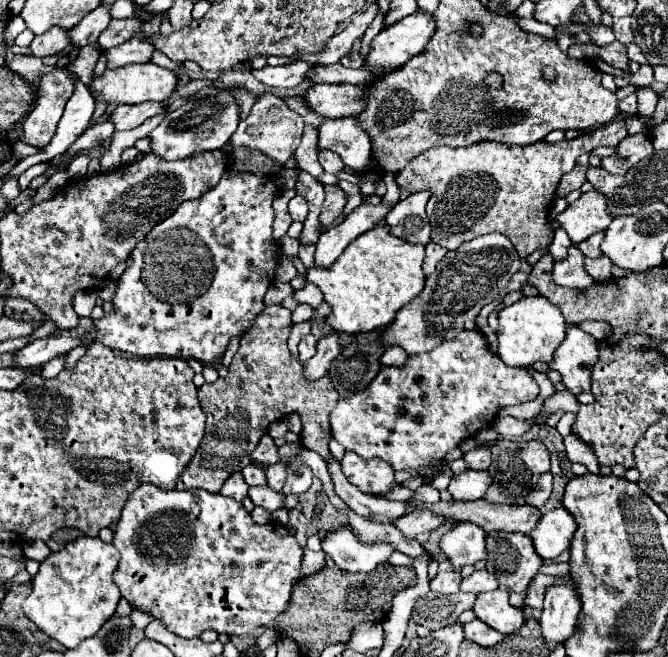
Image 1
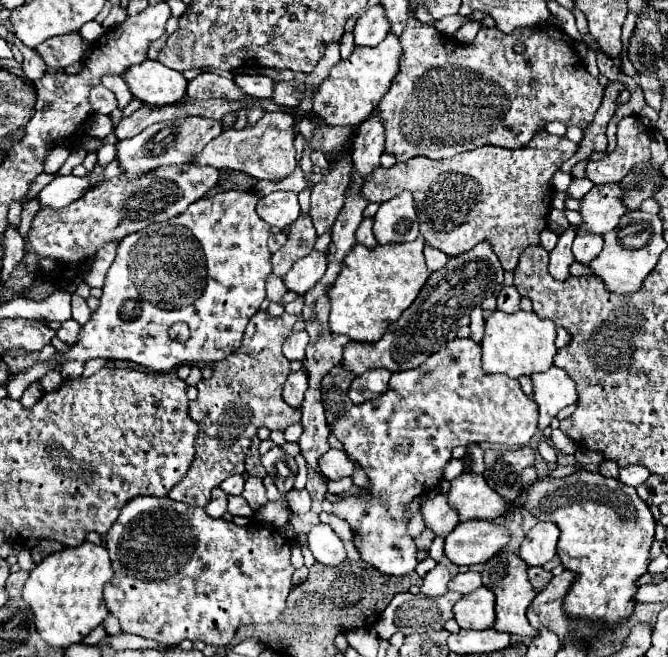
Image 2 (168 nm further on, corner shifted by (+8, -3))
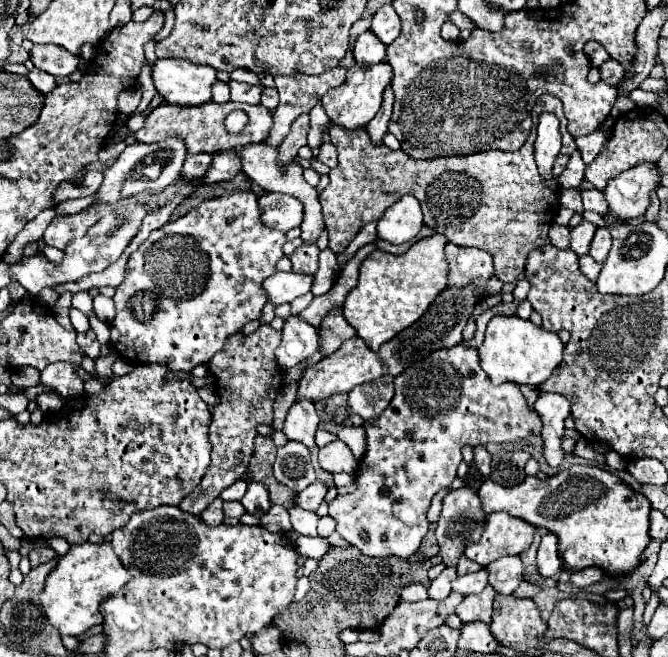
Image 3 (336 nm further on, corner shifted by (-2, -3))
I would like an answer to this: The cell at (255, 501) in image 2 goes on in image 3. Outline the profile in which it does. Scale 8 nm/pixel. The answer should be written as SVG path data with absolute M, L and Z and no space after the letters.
M249 483L247 493L245 493L243 499L241 499L241 505L245 507L247 513L251 513L251 515L255 515L255 517L265 515L267 509L271 507L271 501L269 501L269 497L267 497L267 489L265 489L265 485Z

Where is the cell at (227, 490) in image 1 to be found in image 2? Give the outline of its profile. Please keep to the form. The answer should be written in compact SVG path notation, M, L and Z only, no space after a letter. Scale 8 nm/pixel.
M215 487L211 493L211 501L205 507L211 517L221 517L227 511L227 493L221 487Z

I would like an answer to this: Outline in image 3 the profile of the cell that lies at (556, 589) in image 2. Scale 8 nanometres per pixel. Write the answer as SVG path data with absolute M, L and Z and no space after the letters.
M587 567L583 571L577 571L571 575L571 583L577 585L577 587L587 587L587 585L593 585L597 583L601 577L603 577L603 569L601 567Z

